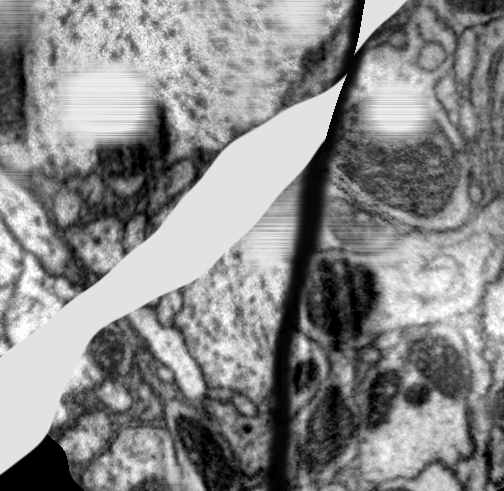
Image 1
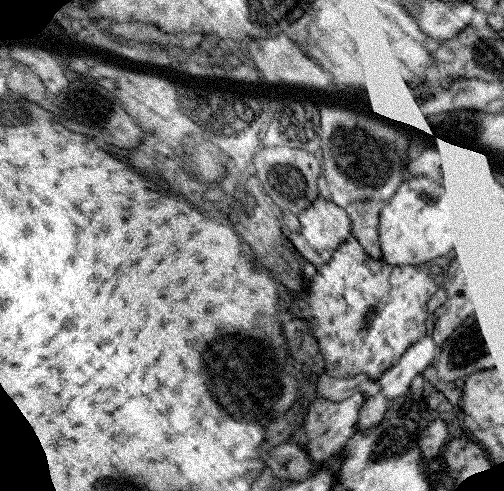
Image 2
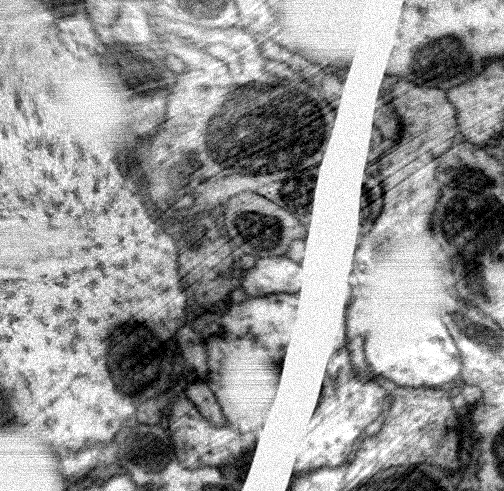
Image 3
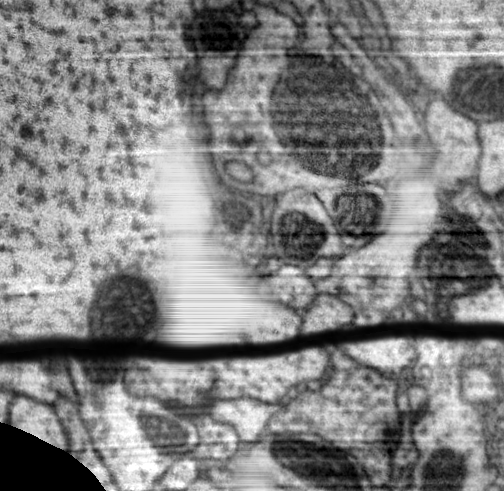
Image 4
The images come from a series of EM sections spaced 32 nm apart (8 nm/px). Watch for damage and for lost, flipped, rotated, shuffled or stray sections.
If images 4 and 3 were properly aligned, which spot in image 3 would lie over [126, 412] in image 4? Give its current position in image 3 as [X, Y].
[189, 486]

